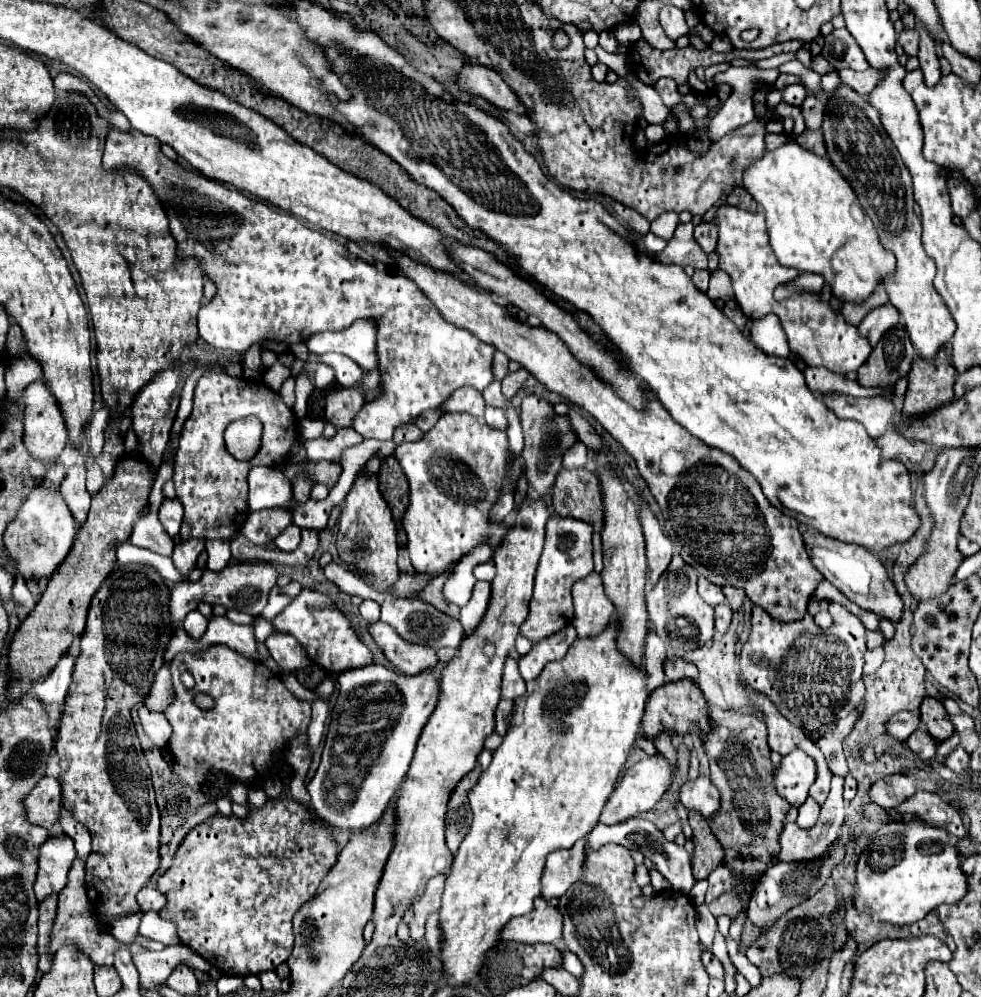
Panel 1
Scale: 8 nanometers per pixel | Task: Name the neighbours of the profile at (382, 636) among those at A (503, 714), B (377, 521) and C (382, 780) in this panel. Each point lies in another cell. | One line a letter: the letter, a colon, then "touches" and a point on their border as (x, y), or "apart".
A: apart
B: apart
C: touches (414, 673)

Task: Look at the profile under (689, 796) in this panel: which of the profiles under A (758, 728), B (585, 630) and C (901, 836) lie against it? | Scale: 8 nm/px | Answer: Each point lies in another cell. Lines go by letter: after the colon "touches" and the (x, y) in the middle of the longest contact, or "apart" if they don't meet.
A: touches (719, 796)
B: apart
C: apart

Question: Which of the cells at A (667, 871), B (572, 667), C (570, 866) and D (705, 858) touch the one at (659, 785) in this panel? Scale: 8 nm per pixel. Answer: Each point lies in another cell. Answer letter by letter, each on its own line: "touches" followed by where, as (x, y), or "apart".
A: touches (618, 822)
B: touches (606, 799)
C: apart
D: apart

